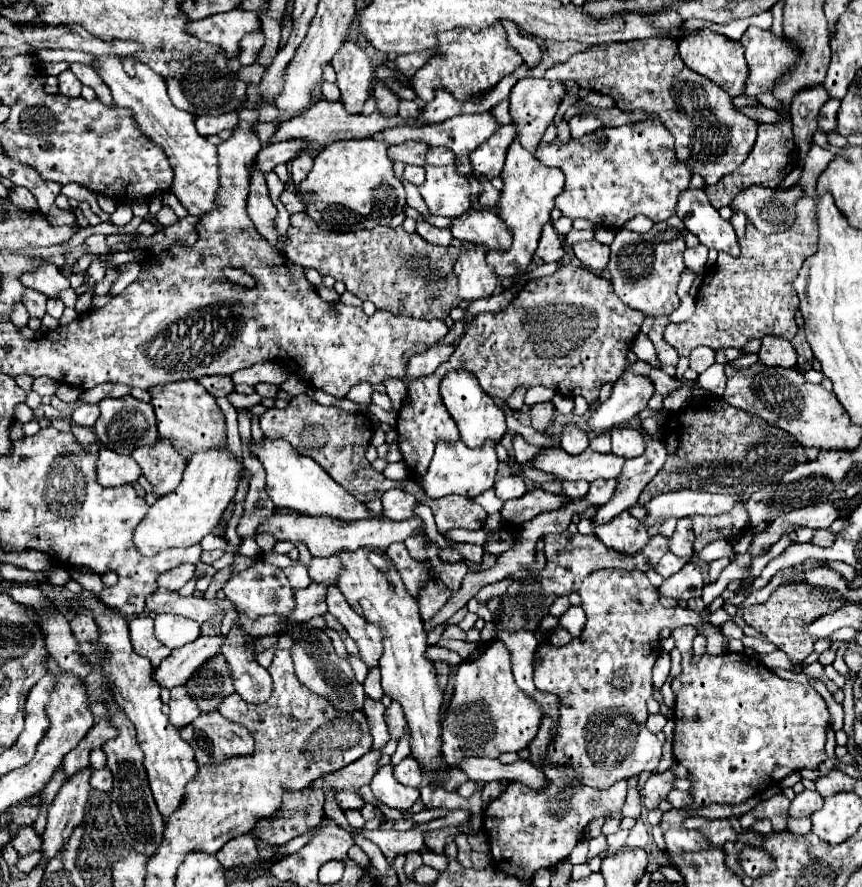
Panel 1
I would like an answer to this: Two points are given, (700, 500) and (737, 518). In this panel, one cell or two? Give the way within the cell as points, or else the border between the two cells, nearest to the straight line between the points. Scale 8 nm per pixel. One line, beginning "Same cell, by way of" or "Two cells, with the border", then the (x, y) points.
Two cells, with the border (689, 518), (692, 515), (716, 516), (728, 513), (740, 501), (744, 501)

